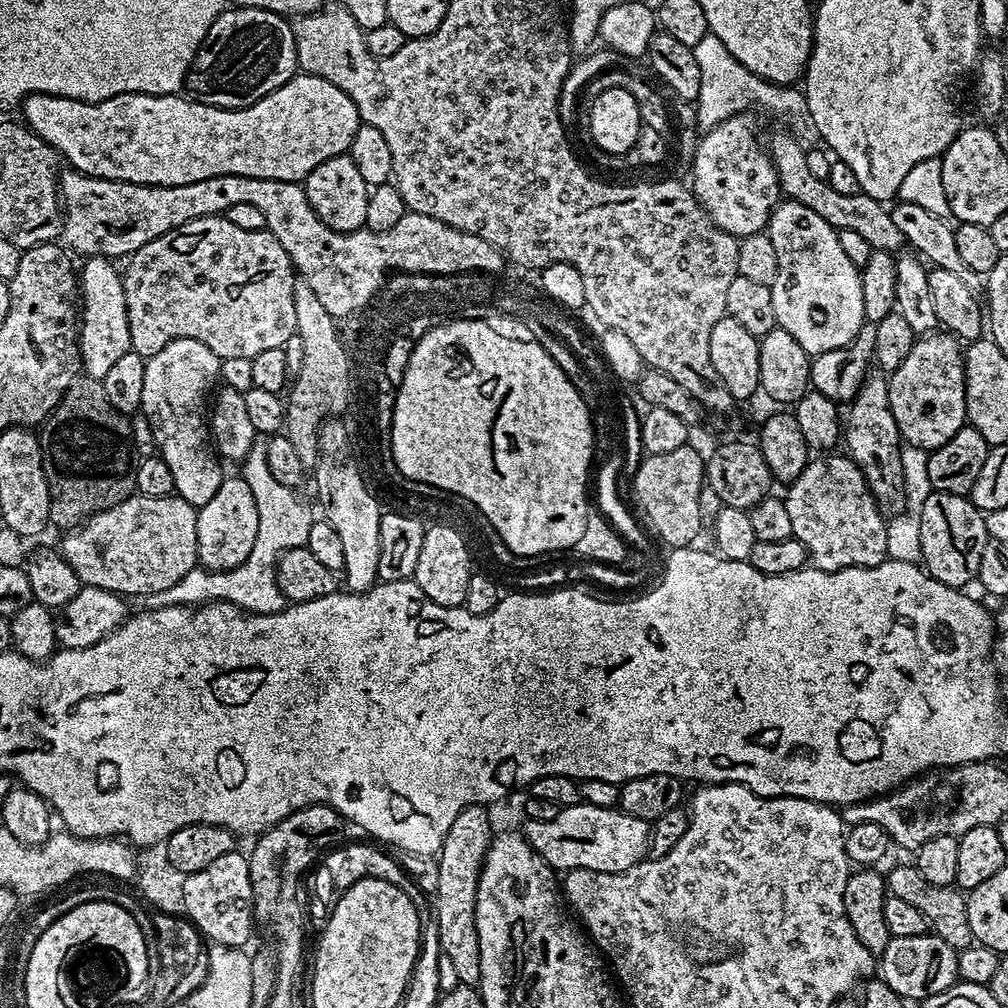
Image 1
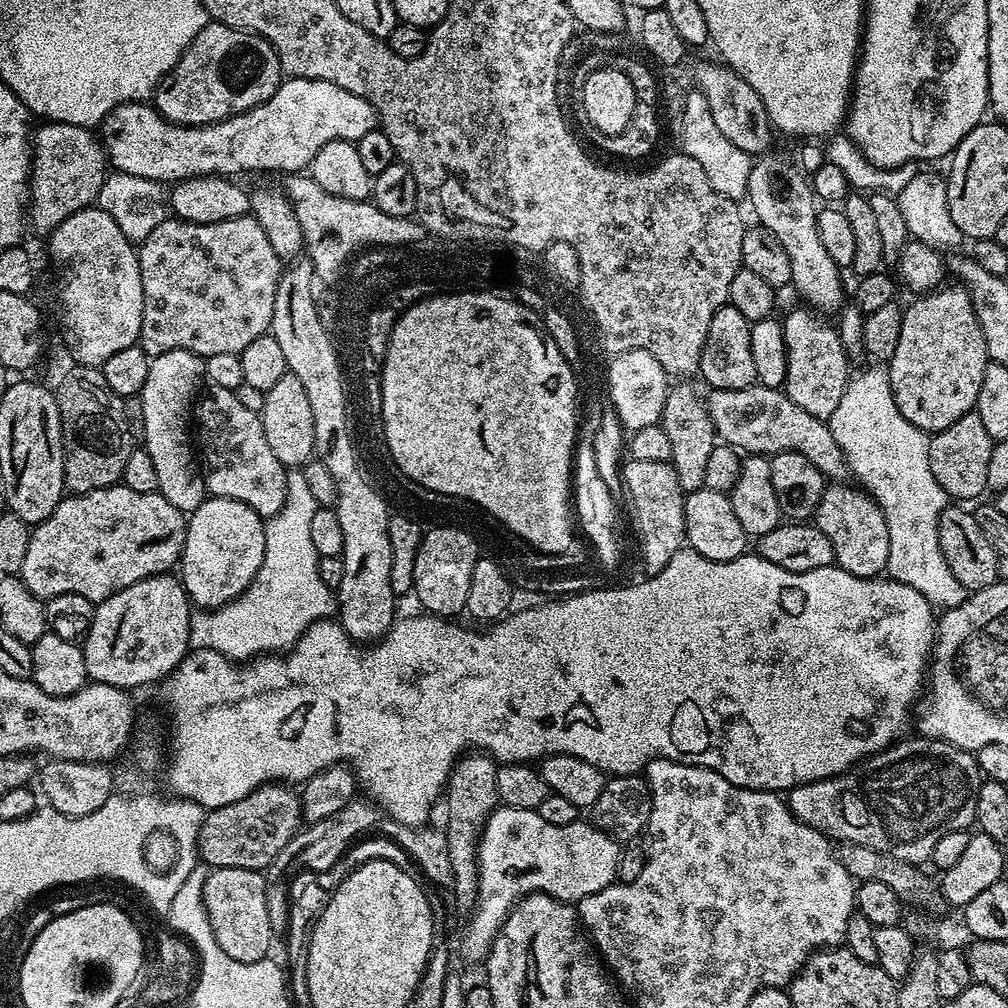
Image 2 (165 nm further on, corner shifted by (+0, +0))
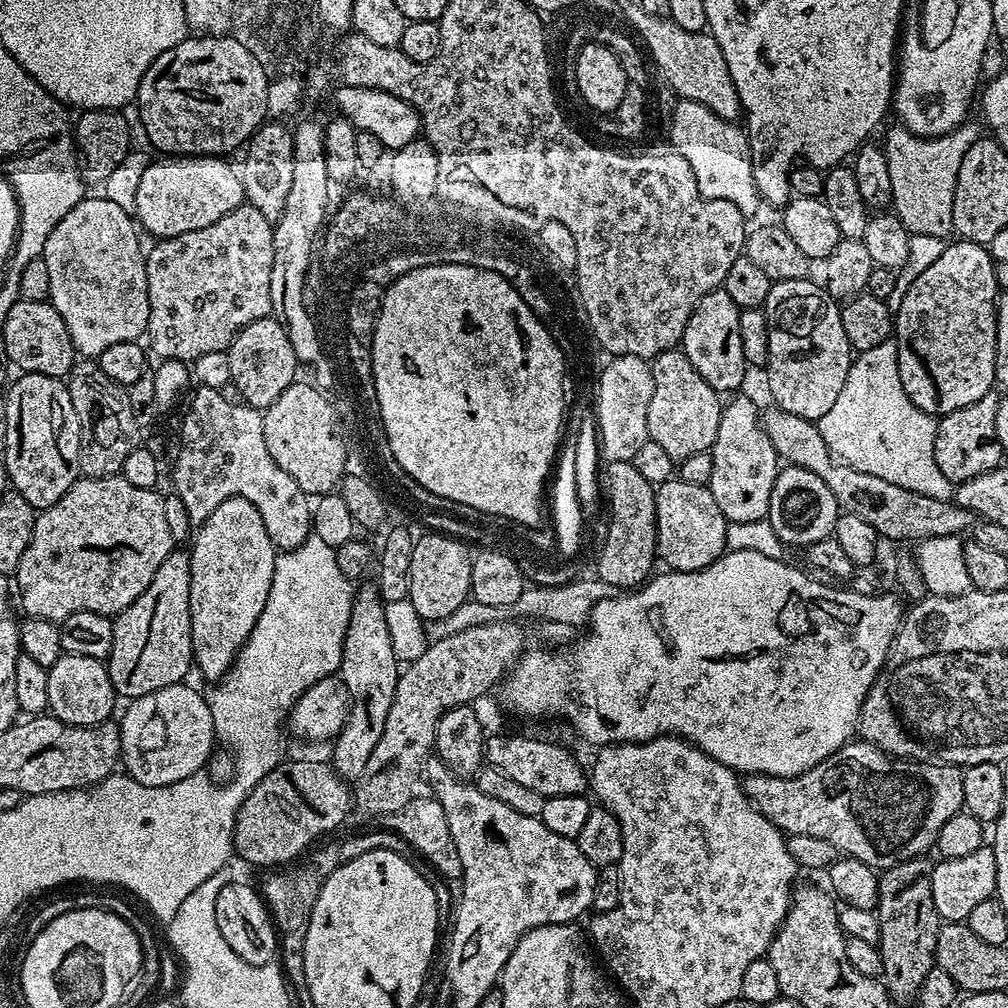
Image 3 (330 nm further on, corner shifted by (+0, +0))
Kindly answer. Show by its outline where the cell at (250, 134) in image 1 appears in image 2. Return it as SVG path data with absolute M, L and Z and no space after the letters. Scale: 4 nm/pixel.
M288 78L281 83L279 90L266 102L262 102L256 108L249 110L249 112L239 112L237 116L230 116L226 120L219 120L217 124L198 124L195 126L191 124L171 124L166 117L156 111L151 103L129 102L126 104L118 104L115 108L111 108L111 110L104 115L104 119L100 121L98 125L98 139L100 144L103 145L104 154L107 156L107 163L111 165L117 173L137 176L138 178L151 182L157 182L157 180L181 182L199 176L232 174L230 172L284 172L283 174L300 174L311 165L314 154L318 154L318 150L322 150L322 146L326 146L326 142L334 142L335 140L358 141L362 138L362 134L373 131L373 129L377 127L377 124L376 111L370 106L370 102L358 98L358 94L350 94L350 90L342 90L330 82Z

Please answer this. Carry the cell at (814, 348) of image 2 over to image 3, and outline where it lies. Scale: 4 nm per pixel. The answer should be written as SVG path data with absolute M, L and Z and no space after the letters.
M812 278L777 280L763 306L768 320L768 388L775 407L813 422L834 406L854 359L852 343L842 330L841 305L816 284Z

